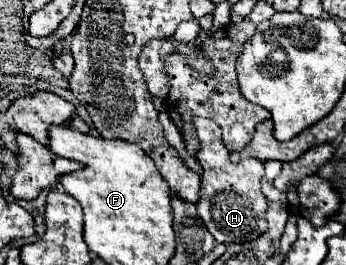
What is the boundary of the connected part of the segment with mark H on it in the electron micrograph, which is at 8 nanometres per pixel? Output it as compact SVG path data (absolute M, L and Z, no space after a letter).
M194 118L194 130L196 138L200 140L198 146L198 162L202 164L202 188L200 188L200 198L198 198L198 214L204 220L206 228L214 236L216 242L220 244L230 244L230 242L244 242L244 240L254 240L266 230L266 198L260 190L260 178L264 174L264 164L254 158L246 158L238 164L232 164L228 158L228 148L222 142L222 134L218 130L218 124L210 118Z

